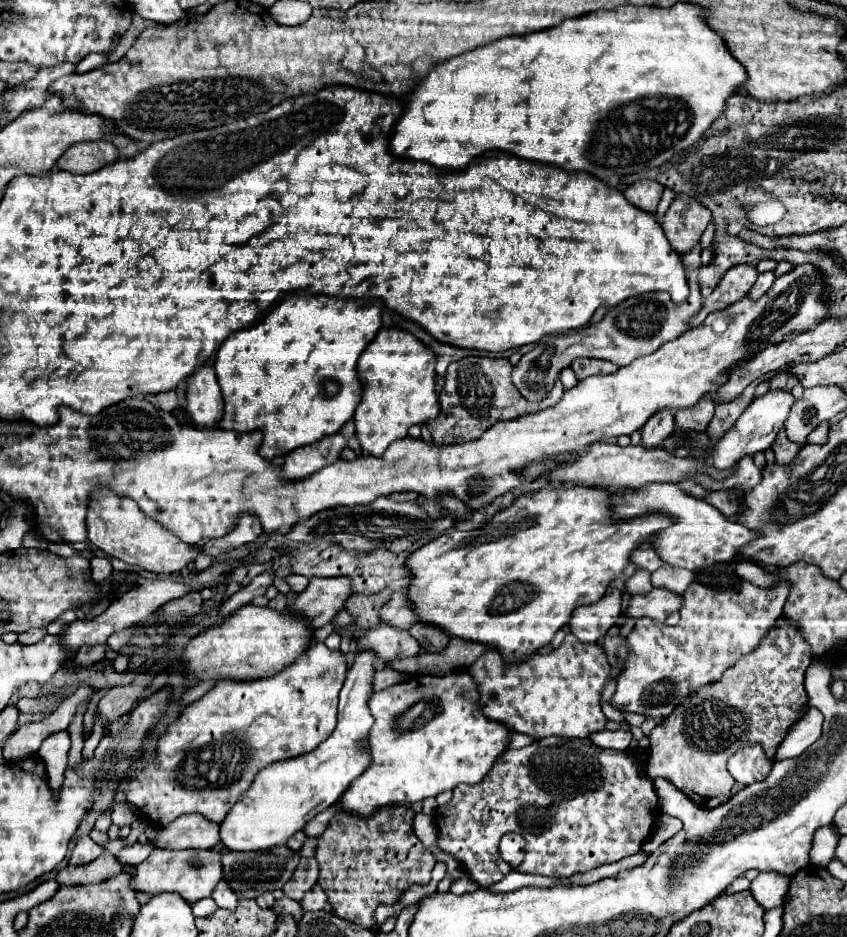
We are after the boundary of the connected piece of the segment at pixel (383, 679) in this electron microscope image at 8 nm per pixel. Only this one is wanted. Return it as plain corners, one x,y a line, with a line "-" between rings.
384,667
384,669
378,669
378,671
374,673
372,689
374,689
374,691
380,691
380,689
386,689
386,687
390,687
390,685
394,685
394,683
404,681
404,679
406,679
404,673
398,673
398,671
392,671
392,669

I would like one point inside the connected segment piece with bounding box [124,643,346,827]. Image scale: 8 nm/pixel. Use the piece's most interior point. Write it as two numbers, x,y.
210,754

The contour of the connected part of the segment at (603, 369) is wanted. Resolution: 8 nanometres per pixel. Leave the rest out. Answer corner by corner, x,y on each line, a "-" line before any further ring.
576,359
576,363
572,363
572,371
576,373
578,381
590,377
590,375
608,375
608,373
616,373
620,367
616,367
614,363
608,361
596,361
596,359

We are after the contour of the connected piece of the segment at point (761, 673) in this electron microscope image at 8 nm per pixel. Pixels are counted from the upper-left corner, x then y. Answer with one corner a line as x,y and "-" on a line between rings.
788,621
774,625
756,649
740,657
732,667
728,667
728,671
724,671
722,679
700,687
698,691
680,699
672,715
668,715
650,731
650,759
646,765
646,775
650,779
668,779
684,795
692,797
698,807
718,807
726,803
732,797
730,789
734,785
732,775
726,773
728,757
744,747
744,743
760,743
768,759
774,759
776,749
784,741
790,725
794,725
808,711
804,673
810,663
812,651
808,643
804,643
804,635
798,631
798,627

